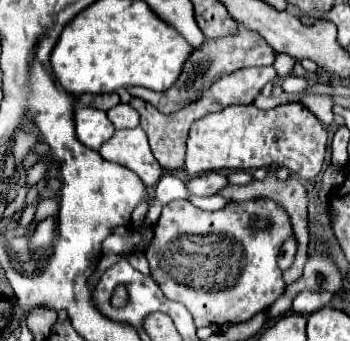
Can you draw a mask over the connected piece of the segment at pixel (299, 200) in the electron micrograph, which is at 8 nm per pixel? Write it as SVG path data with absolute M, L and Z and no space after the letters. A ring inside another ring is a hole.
M271 165L267 169L267 177L263 181L253 181L246 186L228 185L219 194L227 201L236 202L248 201L264 195L265 197L269 197L269 199L273 199L273 201L279 201L279 205L287 209L287 213L289 213L289 217L293 221L293 231L295 231L295 239L297 239L299 247L297 247L297 257L295 257L291 269L283 272L283 280L286 285L290 285L298 280L303 274L305 261L307 261L307 245L309 245L309 227L307 227L307 223L309 223L309 219L307 219L307 203L309 203L309 199L307 199L307 189L297 179L293 179L293 177L279 179L277 177L277 165Z

